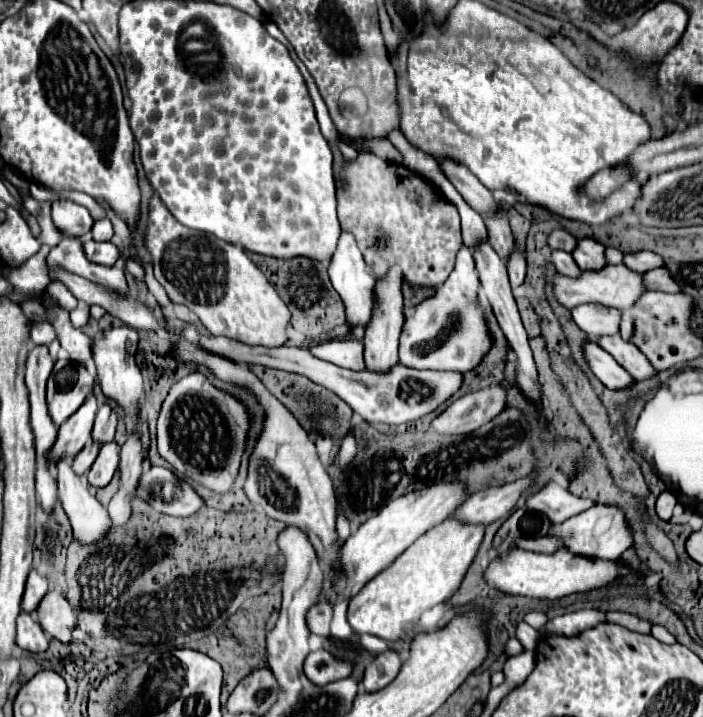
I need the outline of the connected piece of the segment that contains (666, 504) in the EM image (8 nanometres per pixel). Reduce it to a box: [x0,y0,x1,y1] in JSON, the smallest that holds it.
[656,492,676,522]

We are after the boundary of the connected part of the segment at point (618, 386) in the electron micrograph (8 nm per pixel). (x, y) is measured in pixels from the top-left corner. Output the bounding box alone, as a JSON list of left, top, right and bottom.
[584,342,636,390]

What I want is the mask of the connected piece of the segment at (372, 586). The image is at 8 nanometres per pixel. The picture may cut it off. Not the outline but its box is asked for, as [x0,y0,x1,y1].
[348,518,486,640]

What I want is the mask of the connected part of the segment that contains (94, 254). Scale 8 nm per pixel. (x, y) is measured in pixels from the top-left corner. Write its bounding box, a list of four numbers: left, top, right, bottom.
[86,240,118,266]

